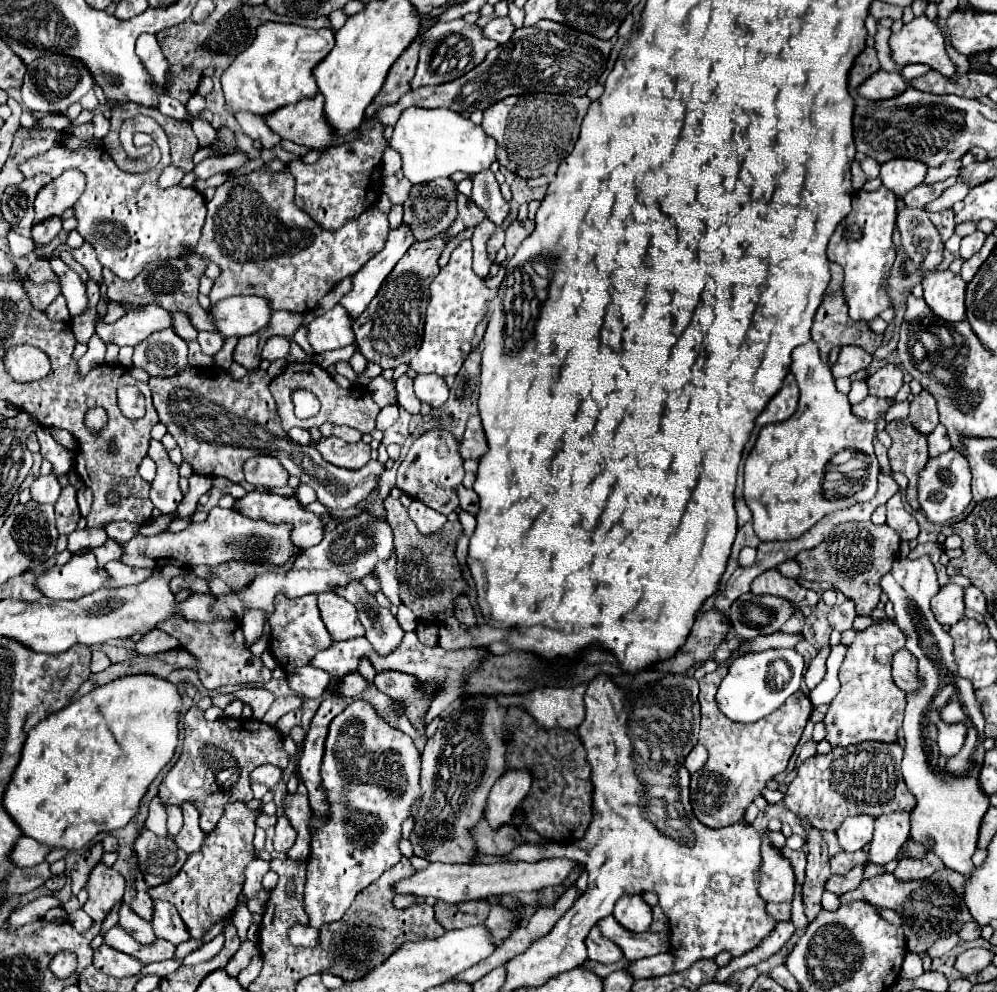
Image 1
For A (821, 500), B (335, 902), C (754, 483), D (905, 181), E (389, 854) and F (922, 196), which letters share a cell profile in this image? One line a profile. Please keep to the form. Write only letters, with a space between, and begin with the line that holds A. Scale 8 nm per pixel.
A C
B E
D
F

